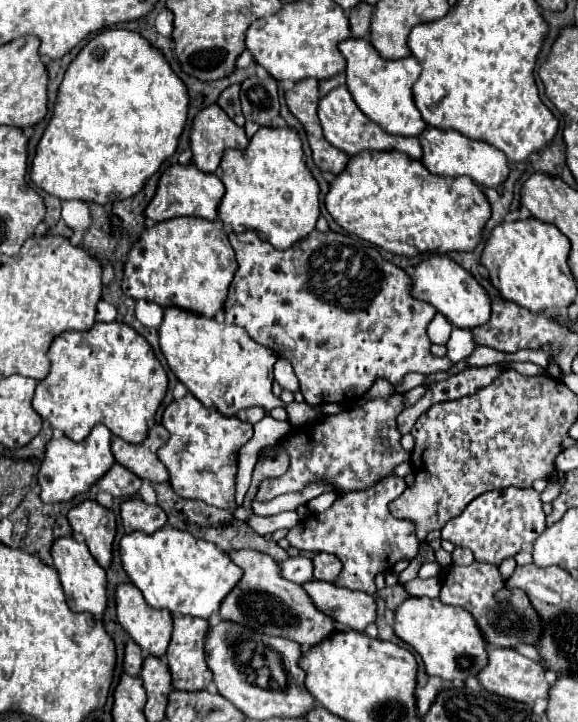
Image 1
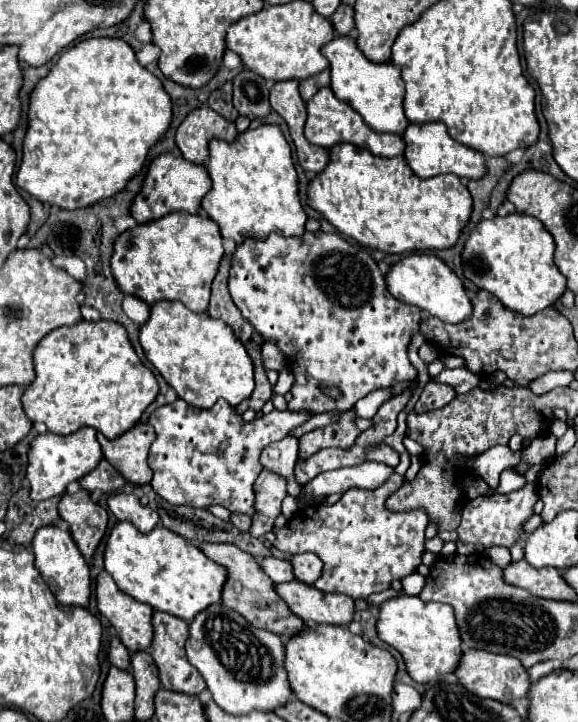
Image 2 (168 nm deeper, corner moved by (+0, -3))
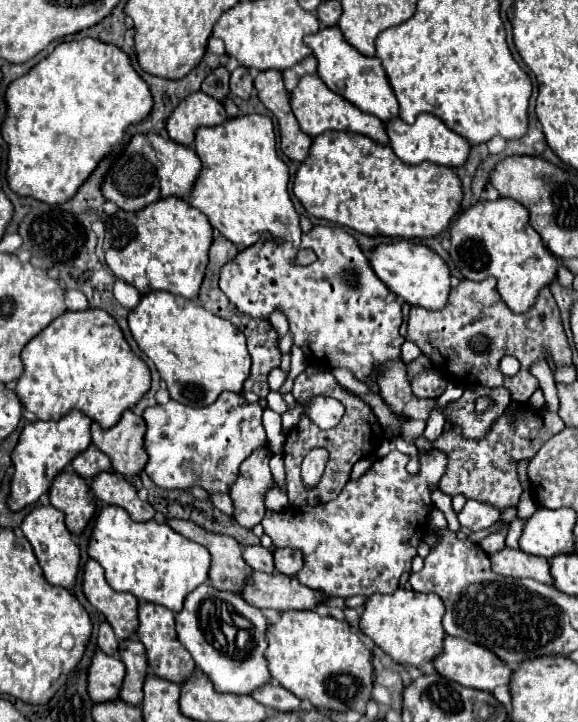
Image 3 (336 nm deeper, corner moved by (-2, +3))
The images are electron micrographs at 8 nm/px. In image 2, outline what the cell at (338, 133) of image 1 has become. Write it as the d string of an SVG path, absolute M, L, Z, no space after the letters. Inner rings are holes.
M322 88L318 90L308 102L306 102L306 124L304 124L304 136L312 142L318 144L322 148L330 148L338 142L350 142L354 146L362 146L366 150L370 150L376 156L402 156L404 154L404 144L402 138L398 134L382 134L372 130L370 126L366 126L362 122L362 116L358 116L350 106L346 106L346 102L340 102L334 92L330 88Z

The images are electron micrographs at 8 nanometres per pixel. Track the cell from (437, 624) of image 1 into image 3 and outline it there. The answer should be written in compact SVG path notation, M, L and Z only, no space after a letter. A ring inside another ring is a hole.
M398 588L394 594L376 594L368 598L360 618L360 628L366 636L372 638L374 644L390 654L394 662L418 668L422 664L430 664L442 652L446 636L442 618L444 602L440 596Z

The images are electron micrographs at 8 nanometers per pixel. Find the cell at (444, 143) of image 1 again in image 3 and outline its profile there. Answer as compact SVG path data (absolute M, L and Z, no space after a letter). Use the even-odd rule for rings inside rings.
M420 114L414 124L406 124L400 118L390 120L386 124L386 132L390 136L390 146L392 146L394 154L402 162L412 164L412 166L414 164L422 164L422 162L432 162L432 164L438 164L438 166L458 168L470 156L470 144L468 144L468 140L464 140L462 136L456 136L456 132L452 132L450 128L446 128L446 124L440 118L432 116L432 114Z

